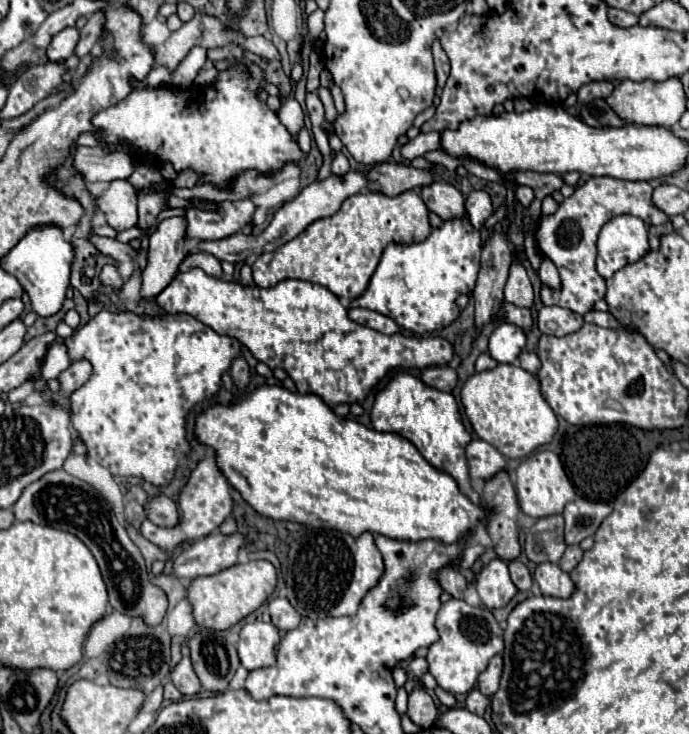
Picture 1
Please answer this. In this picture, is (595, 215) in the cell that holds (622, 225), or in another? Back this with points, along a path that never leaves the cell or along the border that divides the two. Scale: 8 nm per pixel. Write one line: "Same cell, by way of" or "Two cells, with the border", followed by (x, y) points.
Two cells, with the border (606, 279), (596, 269), (596, 243), (601, 228), (613, 218), (622, 215), (636, 216), (649, 225)

